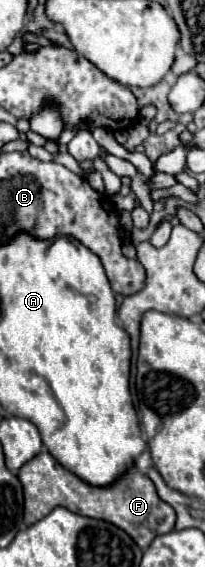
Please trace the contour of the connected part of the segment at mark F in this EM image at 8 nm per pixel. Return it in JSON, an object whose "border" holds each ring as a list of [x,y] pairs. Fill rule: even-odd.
{"border":[[[43,449],[39,455],[35,455],[31,461],[27,461],[19,469],[19,481],[23,485],[23,499],[25,499],[25,523],[33,525],[45,515],[49,515],[55,507],[65,507],[77,515],[93,517],[93,519],[103,519],[119,529],[125,529],[129,537],[141,547],[147,549],[149,543],[163,533],[173,531],[175,527],[175,511],[171,505],[159,499],[155,485],[151,479],[141,475],[137,469],[127,471],[117,483],[109,487],[93,487],[81,481],[77,475],[61,467],[55,457]],[[45,503],[45,507],[43,507]]]}

